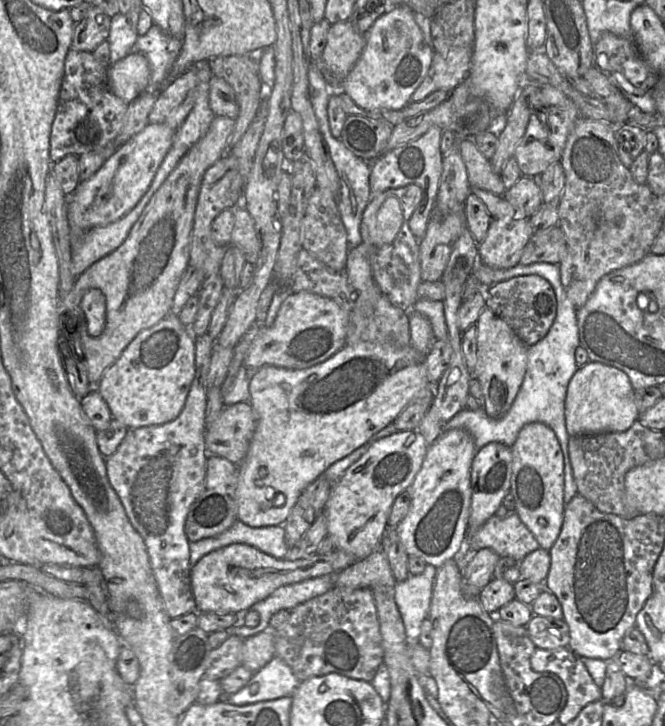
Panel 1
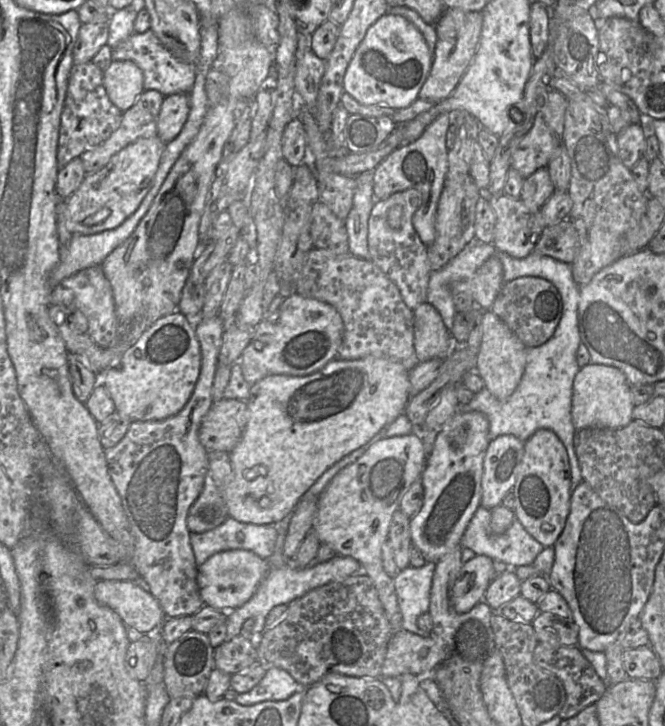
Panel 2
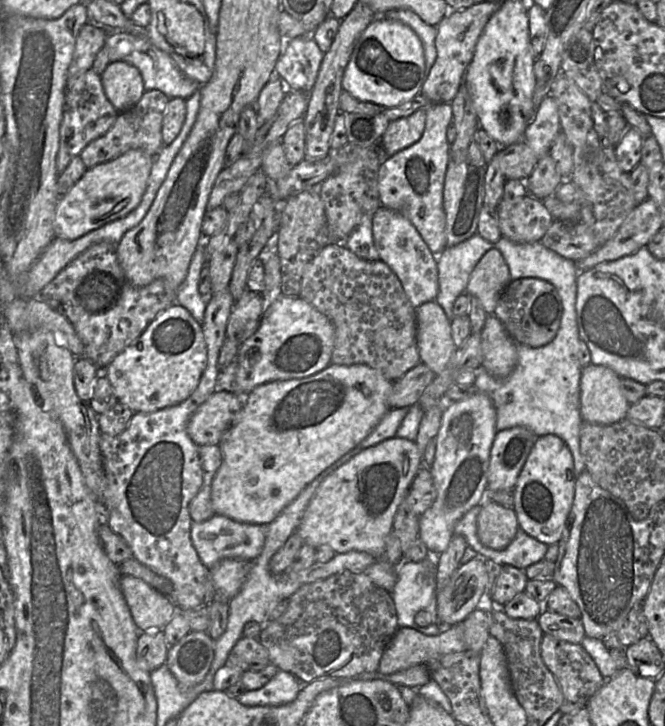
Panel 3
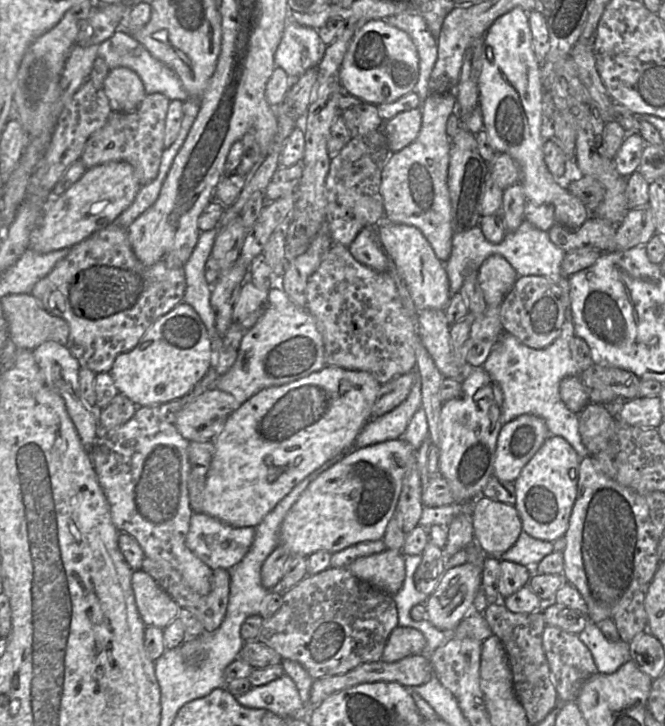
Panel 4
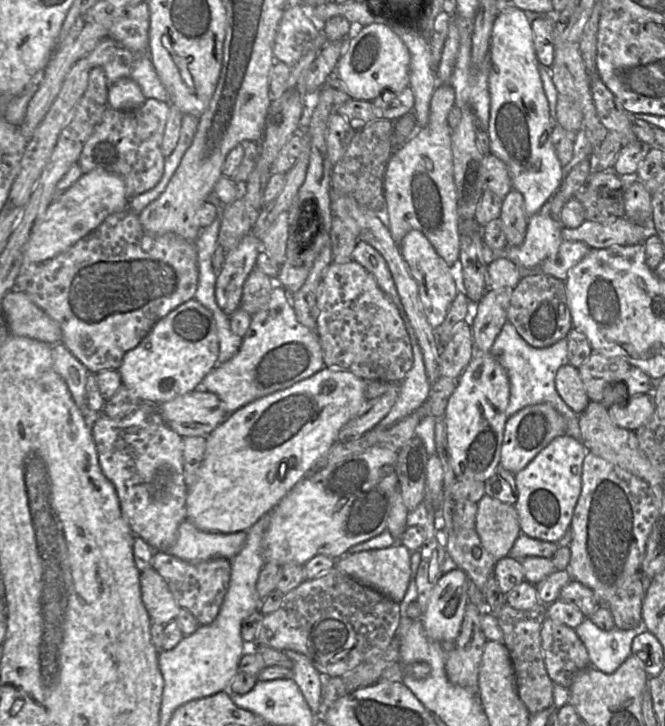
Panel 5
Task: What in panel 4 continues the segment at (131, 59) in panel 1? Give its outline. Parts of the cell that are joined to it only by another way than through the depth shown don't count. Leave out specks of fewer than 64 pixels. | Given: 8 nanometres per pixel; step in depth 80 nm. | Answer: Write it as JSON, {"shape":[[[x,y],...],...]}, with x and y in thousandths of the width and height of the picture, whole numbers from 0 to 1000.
{"shape":[[[191,92],[165,95],[155,113],[155,124],[173,154],[203,152],[220,132],[212,109]]]}

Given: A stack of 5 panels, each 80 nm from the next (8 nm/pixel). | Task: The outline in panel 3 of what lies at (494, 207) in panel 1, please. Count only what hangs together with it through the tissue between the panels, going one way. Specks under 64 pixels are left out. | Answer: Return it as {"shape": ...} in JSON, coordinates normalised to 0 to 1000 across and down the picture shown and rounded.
{"shape":[[[795,267],[780,275],[755,273],[746,289],[755,326],[776,335],[812,332],[833,304],[817,278]]]}

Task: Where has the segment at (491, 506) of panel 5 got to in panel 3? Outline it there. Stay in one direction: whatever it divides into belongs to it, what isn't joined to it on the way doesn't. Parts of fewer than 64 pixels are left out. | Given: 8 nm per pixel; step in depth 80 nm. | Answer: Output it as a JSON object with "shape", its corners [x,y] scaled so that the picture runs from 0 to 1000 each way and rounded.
{"shape":[[[737,689],[725,693],[717,712],[719,741],[737,756],[756,758],[771,745],[780,727],[773,700]]]}

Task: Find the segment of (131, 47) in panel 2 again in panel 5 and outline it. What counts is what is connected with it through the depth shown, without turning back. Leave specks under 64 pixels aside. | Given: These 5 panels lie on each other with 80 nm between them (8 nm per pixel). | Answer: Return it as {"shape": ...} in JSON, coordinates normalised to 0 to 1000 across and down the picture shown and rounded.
{"shape":[[[159,52],[128,79],[137,92],[149,91],[156,96],[161,121],[180,107],[195,107],[211,118],[220,136],[256,142],[223,74],[198,72],[177,56]]]}

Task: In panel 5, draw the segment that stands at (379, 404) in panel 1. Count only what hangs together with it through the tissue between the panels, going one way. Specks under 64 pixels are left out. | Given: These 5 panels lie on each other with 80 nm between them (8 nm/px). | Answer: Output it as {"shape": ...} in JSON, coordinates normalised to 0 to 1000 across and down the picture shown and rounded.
{"shape":[[[487,504],[472,517],[444,528],[438,533],[389,548],[344,570],[335,583],[310,602],[310,620],[304,640],[296,652],[296,660],[290,669],[281,675],[281,715],[278,718],[287,719],[296,729],[307,733],[346,736],[373,731],[395,709],[408,705],[445,665],[508,609],[508,598],[513,590],[540,566],[550,552],[547,536],[549,523],[531,514]]]}

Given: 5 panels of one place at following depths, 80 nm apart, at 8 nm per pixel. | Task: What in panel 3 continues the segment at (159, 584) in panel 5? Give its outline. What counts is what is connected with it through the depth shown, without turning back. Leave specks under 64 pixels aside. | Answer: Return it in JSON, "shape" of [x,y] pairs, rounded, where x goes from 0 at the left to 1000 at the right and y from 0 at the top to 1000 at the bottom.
{"shape":[[[182,793],[179,807],[211,871],[244,868],[268,844],[256,822],[245,820],[211,796]]]}

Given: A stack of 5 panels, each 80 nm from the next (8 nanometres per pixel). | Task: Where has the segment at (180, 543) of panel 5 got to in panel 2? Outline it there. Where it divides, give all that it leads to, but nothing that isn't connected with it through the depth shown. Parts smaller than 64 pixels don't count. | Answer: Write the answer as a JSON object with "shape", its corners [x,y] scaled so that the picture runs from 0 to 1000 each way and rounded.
{"shape":[[[344,712],[323,729],[286,734],[286,742],[295,777],[301,780],[323,762],[352,756],[373,758],[403,770],[417,737],[414,722],[364,720]]]}

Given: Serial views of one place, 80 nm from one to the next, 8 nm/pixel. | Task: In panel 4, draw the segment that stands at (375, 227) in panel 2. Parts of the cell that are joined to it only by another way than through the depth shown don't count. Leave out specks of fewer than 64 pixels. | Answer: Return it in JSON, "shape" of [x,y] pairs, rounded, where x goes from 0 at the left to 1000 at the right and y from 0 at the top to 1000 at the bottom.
{"shape":[[[576,302],[565,310],[565,322],[573,342],[608,386],[626,426],[629,428],[636,426],[669,427],[678,412],[672,375],[668,368],[668,361],[657,355],[650,339],[639,328],[636,321],[623,311],[609,309],[591,309]]]}

